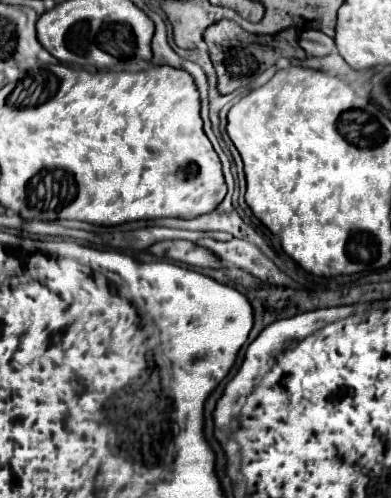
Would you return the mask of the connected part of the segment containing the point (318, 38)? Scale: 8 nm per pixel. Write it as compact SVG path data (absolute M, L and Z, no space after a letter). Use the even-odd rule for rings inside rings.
M312 29L302 31L298 43L308 55L314 55L314 57L326 57L336 49L332 37L328 37L326 33L320 33L320 31L312 31Z

